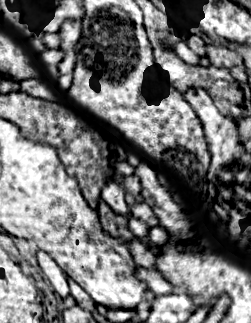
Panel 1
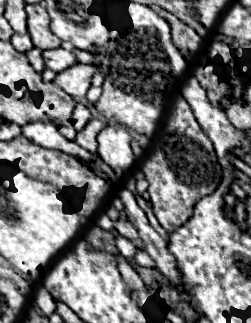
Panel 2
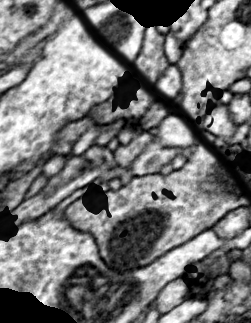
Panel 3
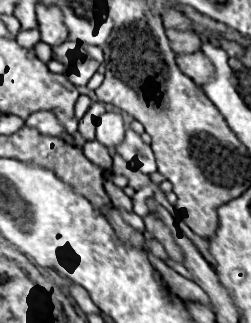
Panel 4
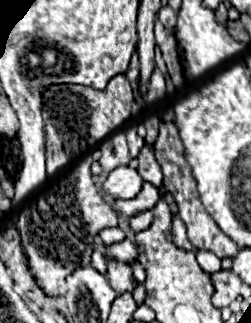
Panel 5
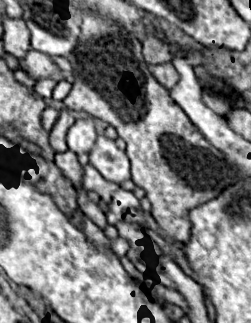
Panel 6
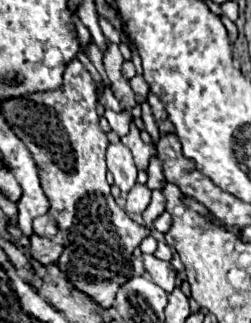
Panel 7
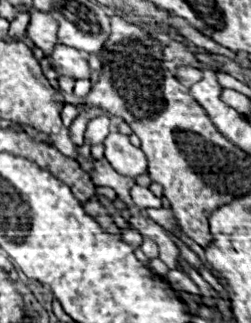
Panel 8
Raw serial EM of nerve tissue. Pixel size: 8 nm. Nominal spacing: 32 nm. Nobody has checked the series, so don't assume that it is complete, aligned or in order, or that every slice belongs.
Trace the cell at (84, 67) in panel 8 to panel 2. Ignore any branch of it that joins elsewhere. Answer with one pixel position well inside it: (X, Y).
(60, 59)

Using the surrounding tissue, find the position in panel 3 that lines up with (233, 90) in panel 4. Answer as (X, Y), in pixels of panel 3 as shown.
(207, 254)

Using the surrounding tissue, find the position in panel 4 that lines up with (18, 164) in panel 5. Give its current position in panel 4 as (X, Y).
(241, 90)

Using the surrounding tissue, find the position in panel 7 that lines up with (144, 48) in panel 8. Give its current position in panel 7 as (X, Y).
(79, 264)

